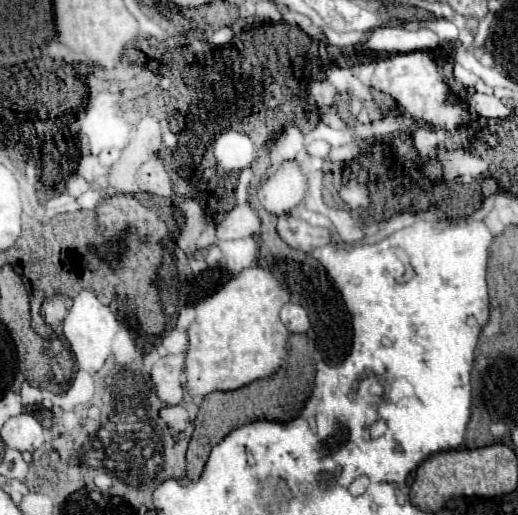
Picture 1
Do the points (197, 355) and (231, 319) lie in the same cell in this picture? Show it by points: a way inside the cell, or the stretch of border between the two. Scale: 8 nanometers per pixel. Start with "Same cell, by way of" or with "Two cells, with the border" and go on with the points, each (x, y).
Same cell, by way of (219, 342)

